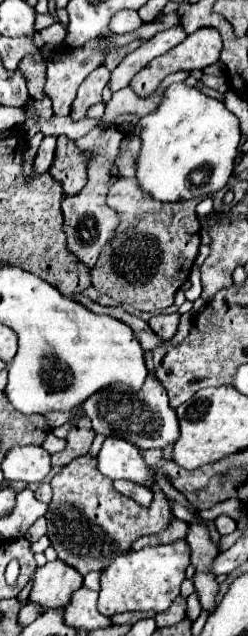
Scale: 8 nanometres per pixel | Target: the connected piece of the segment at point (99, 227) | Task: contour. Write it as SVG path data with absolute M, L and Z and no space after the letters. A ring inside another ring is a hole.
M96 127L78 139L78 147L82 151L88 153L88 183L82 189L82 193L74 195L74 197L64 197L62 201L62 215L64 215L64 233L66 233L66 249L70 253L76 255L76 259L92 269L100 249L104 247L104 243L108 241L108 237L112 237L118 221L116 221L116 213L112 213L112 209L108 209L108 205L104 205L106 193L108 193L108 185L112 185L112 179L116 175L116 153L118 153L118 145L120 145L122 135L118 131L102 131L96 135Z

